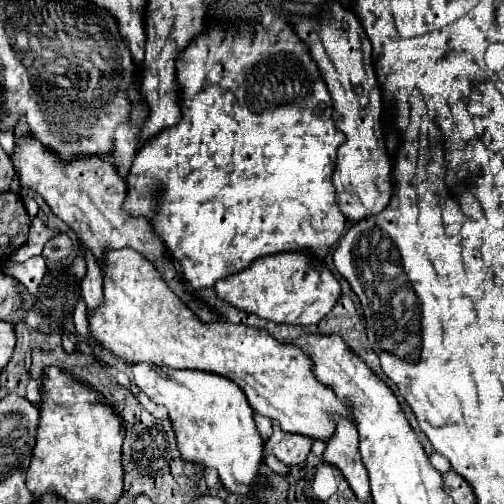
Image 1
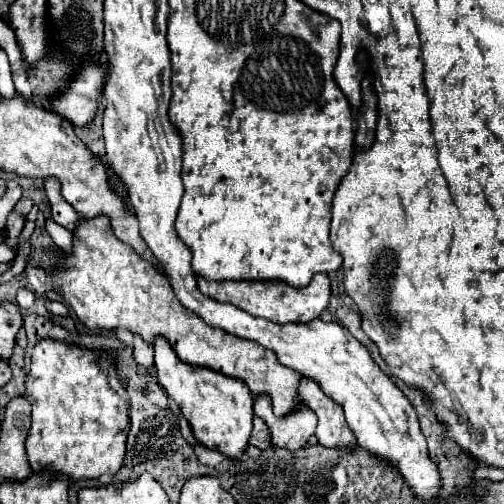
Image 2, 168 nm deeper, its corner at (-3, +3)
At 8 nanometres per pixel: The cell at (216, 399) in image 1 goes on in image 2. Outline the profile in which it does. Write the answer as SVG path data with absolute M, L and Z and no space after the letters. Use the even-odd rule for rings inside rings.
M156 339L154 351L158 383L188 419L196 441L208 449L224 453L230 459L240 459L248 447L254 417L254 397L248 387L240 379L220 375L218 371L180 363L172 347L168 347L162 339Z

